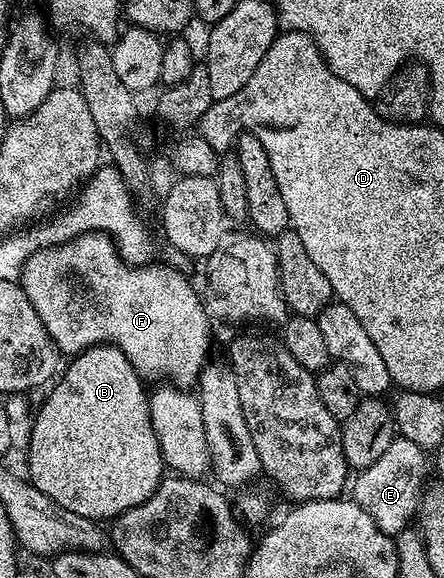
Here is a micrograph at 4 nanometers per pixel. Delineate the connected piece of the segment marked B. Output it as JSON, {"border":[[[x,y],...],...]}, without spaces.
{"border":[[[108,343],[82,351],[68,363],[67,372],[58,376],[59,384],[34,412],[30,424],[31,456],[27,459],[31,466],[29,479],[57,505],[81,513],[81,517],[114,521],[121,513],[149,501],[165,478],[163,454],[151,420],[149,391],[143,388],[145,380],[135,372],[129,357]]]}

